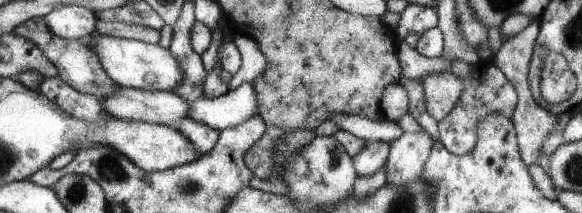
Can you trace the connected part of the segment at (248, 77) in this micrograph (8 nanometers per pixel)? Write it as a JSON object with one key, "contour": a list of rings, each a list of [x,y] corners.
{"contour":[[[234,33],[232,41],[241,54],[242,62],[239,71],[232,75],[228,82],[230,90],[238,88],[243,82],[253,83],[255,76],[260,77],[267,67],[265,56],[260,52],[254,39],[247,37],[247,34]]]}

